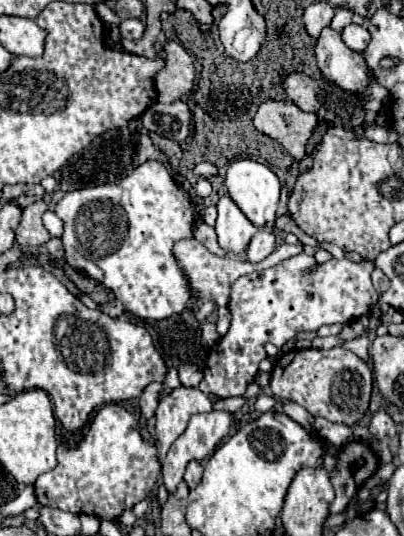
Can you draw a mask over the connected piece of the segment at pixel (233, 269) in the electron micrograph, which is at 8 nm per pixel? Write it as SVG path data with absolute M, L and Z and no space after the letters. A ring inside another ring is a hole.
M189 238L189 240L181 240L173 246L173 256L177 258L183 274L187 276L189 280L189 288L193 292L195 298L199 300L213 300L217 306L227 306L229 302L229 292L231 292L231 284L239 278L239 276L245 276L245 274L251 274L255 270L265 270L269 266L275 266L279 264L281 260L285 258L291 258L295 254L301 252L301 244L297 246L291 246L291 244L281 244L273 254L269 254L263 262L259 264L253 264L253 262L247 262L243 258L229 258L229 256L215 256L211 254L199 240L195 238Z

